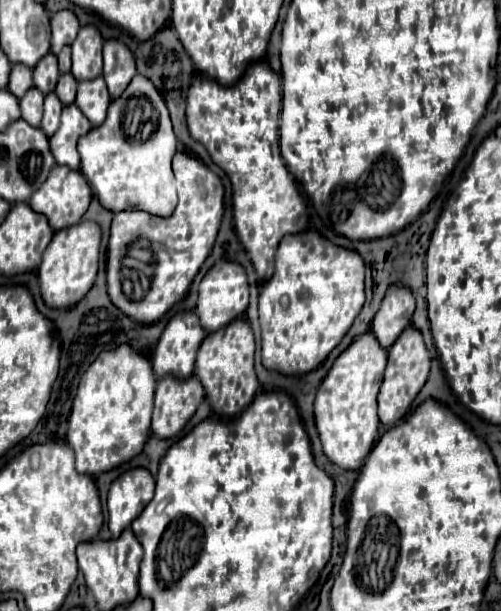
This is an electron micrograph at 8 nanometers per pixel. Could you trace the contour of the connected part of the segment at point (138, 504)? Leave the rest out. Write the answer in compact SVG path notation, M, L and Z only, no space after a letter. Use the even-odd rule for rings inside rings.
M131 469L111 483L107 509L109 509L109 529L113 537L121 535L145 505L153 499L155 479L147 469Z

